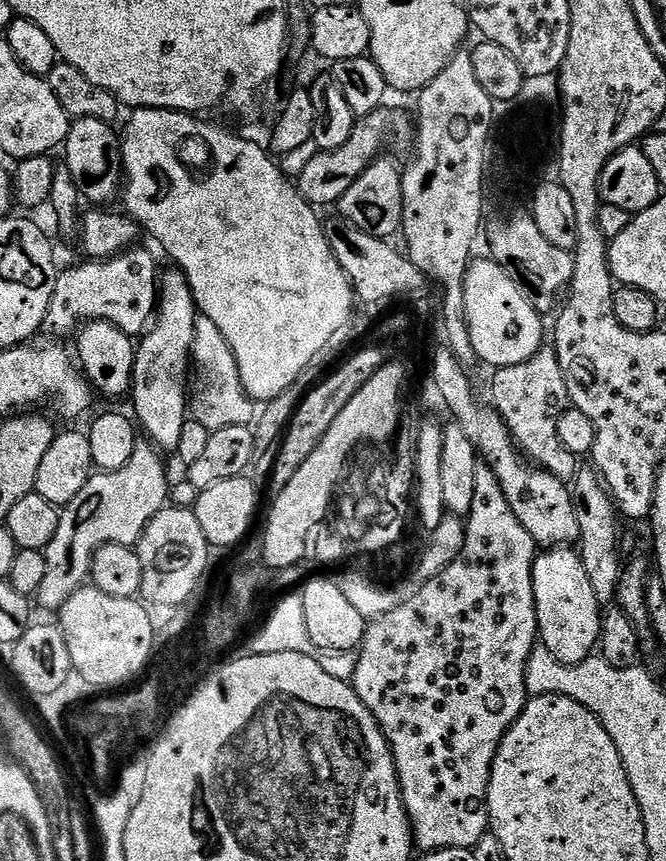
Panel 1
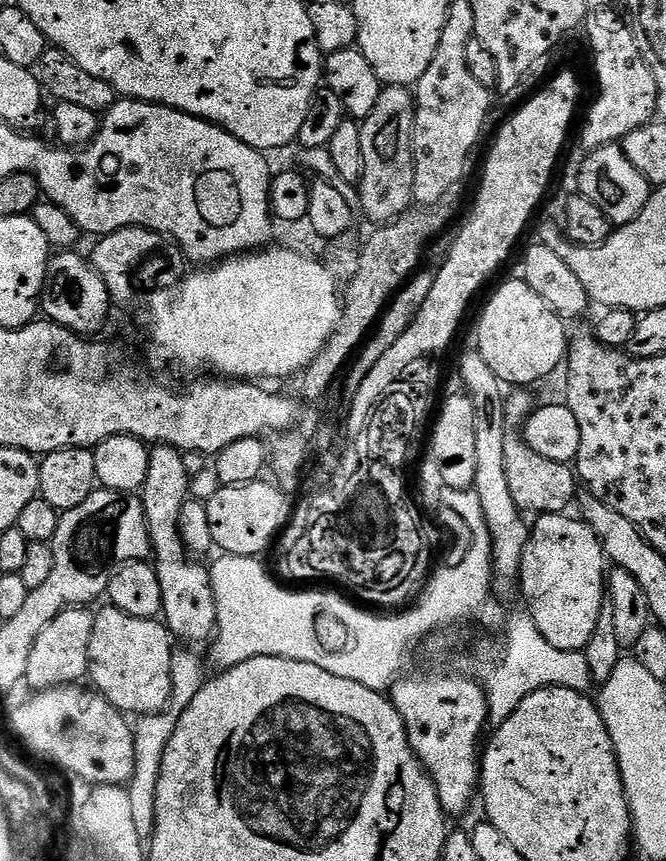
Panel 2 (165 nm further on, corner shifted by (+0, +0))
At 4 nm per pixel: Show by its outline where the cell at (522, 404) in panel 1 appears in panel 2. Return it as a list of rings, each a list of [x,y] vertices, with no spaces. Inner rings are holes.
[[[516,390],[504,401],[504,425],[506,426],[506,446],[504,446],[504,462],[506,466],[506,483],[510,486],[510,498],[518,505],[525,514],[564,514],[573,507],[577,499],[578,477],[567,464],[550,462],[550,458],[542,458],[535,450],[526,446],[521,435],[524,421],[532,413],[534,401],[531,391]]]

